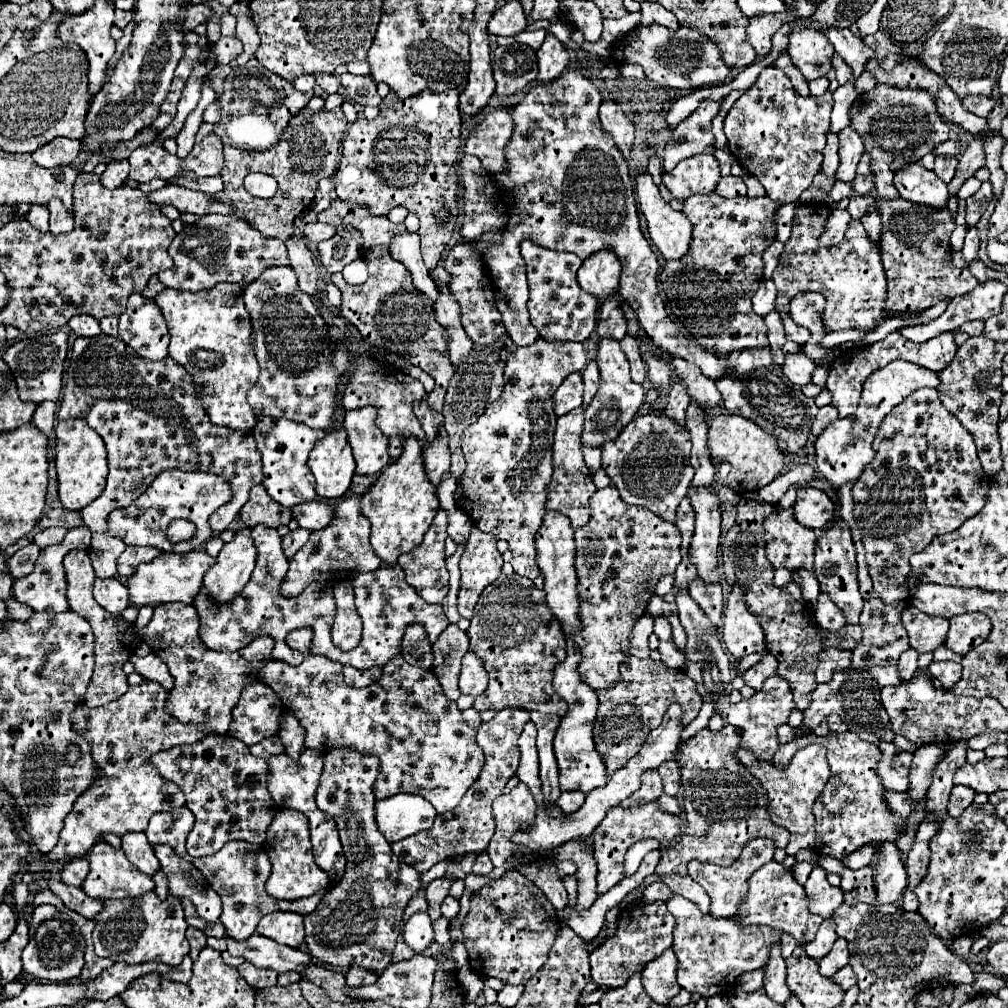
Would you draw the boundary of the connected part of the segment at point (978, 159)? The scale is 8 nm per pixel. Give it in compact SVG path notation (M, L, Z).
M981 133L979 137L975 135L975 137L971 139L971 143L969 143L967 151L965 151L965 153L963 153L963 157L959 159L959 165L957 165L955 179L949 183L949 193L951 193L951 195L953 195L953 193L957 193L957 191L959 191L959 187L963 185L963 181L965 181L965 179L969 179L969 177L973 177L977 169L985 167L983 141L985 141L983 133Z

